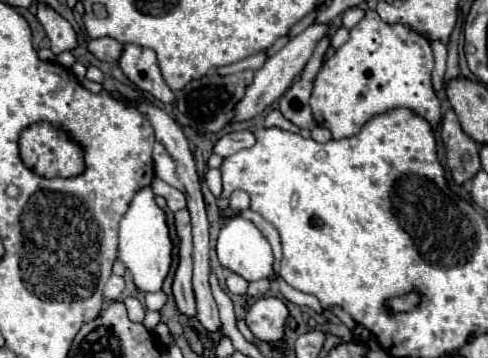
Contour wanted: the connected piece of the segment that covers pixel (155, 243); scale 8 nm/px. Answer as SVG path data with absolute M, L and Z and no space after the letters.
M151 188L139 190L119 224L119 260L131 270L133 282L143 292L159 292L173 262L173 240L169 234L165 210L157 206Z

